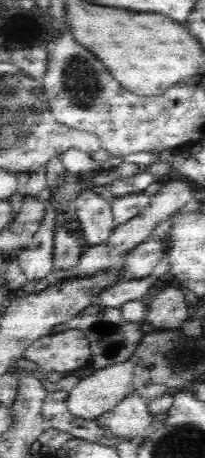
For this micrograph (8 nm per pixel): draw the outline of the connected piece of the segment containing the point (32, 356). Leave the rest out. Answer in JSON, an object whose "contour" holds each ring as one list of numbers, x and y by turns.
{"contour":[[68,329,36,340,24,357,35,362,42,374,67,372,90,364,90,344,83,331]]}

